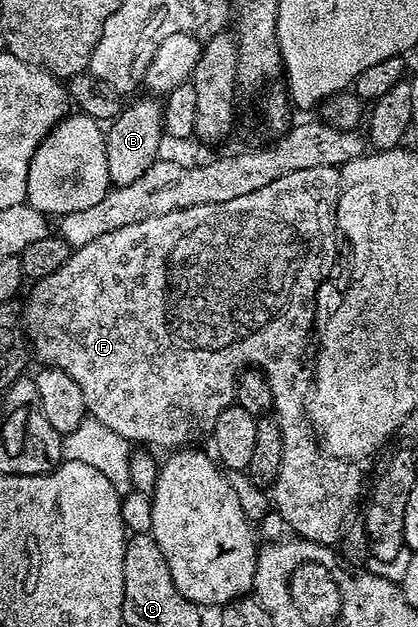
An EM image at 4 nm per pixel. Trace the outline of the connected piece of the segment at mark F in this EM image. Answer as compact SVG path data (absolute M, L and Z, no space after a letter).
M314 166L312 170L295 170L291 174L283 174L283 178L275 178L275 182L267 182L267 186L261 187L259 190L251 190L251 194L243 194L239 198L231 198L231 202L219 202L218 204L200 204L199 206L191 206L183 210L175 210L171 214L159 214L155 218L143 218L143 222L131 222L131 226L123 226L123 230L111 230L107 234L99 234L99 238L95 238L91 242L87 242L87 246L82 248L74 248L70 251L69 257L65 264L54 273L47 274L46 277L38 279L33 289L29 292L29 297L23 300L21 310L21 327L25 330L25 337L29 339L31 345L31 356L34 361L38 360L38 365L47 368L58 368L67 374L71 374L71 378L75 378L75 383L78 384L79 390L83 390L83 402L85 403L86 413L92 419L103 422L103 426L108 426L109 429L115 430L115 434L119 434L124 440L128 440L137 446L148 446L150 449L158 450L157 448L165 448L164 450L177 450L182 446L192 445L193 440L201 440L210 435L215 426L215 422L219 418L219 414L225 408L230 407L234 403L235 393L237 391L237 376L246 366L252 366L258 369L262 376L265 377L271 390L271 398L273 399L273 412L275 418L279 422L279 430L283 434L283 466L279 466L279 478L271 485L271 493L273 492L272 507L281 516L285 523L286 529L294 537L302 540L310 540L316 544L333 546L342 539L343 533L346 531L345 523L349 520L349 515L353 512L353 507L357 504L357 499L362 499L363 488L361 492L361 472L356 463L352 460L340 460L334 456L326 454L320 443L315 439L313 426L309 422L309 413L307 405L309 402L309 394L313 387L313 369L315 367L315 328L313 332L313 319L317 316L317 291L321 288L321 279L328 274L333 268L333 263L337 260L337 240L339 244L339 229L337 227L337 203L341 197L341 169L340 167L332 168L331 166Z

